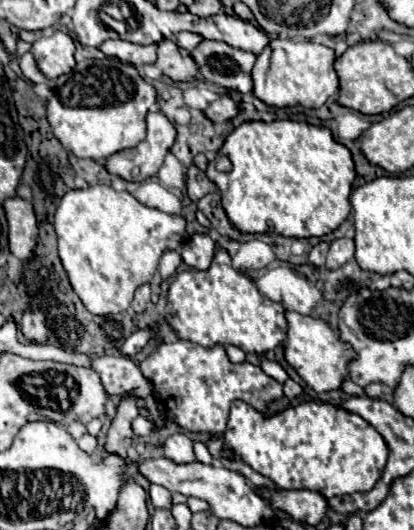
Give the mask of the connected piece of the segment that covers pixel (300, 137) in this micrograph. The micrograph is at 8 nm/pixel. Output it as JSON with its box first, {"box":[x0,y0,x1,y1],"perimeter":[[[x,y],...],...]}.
{"box":[205,120,355,238],"perimeter":[[[273,120],[269,124],[243,122],[225,138],[219,154],[227,156],[233,162],[233,170],[217,172],[215,162],[209,162],[205,174],[213,184],[217,184],[221,192],[221,206],[227,218],[243,234],[275,232],[291,238],[319,238],[339,228],[351,212],[349,194],[355,180],[355,166],[349,150],[343,144],[335,142],[331,130],[327,128],[293,120]]]}

